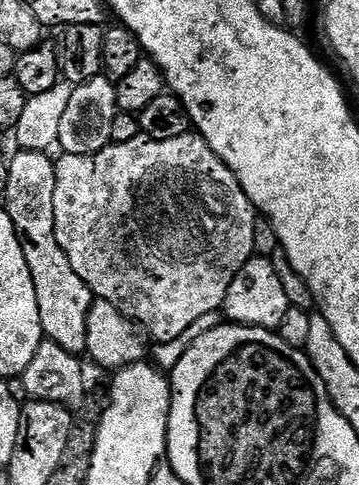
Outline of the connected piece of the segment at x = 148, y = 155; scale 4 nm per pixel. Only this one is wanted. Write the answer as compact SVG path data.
M191 132L184 136L176 136L176 140L152 140L145 136L139 136L136 140L128 140L128 144L113 144L106 146L100 152L88 156L76 156L63 153L55 161L56 168L56 196L54 207L56 208L56 240L60 240L60 248L64 248L64 256L68 256L68 264L76 268L76 276L88 284L90 293L95 299L112 304L122 314L126 314L134 322L140 323L146 333L155 343L161 344L168 340L176 340L184 332L194 330L201 318L214 314L226 305L228 288L232 280L244 268L244 264L250 258L255 257L253 237L256 236L256 224L259 215L240 180L226 167L212 152L212 148L202 139L201 134Z

